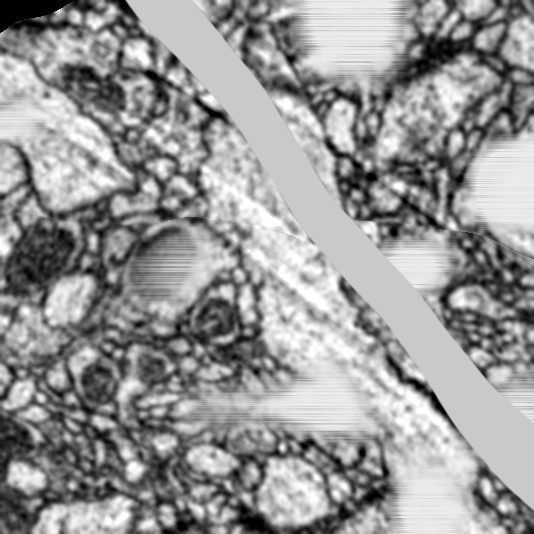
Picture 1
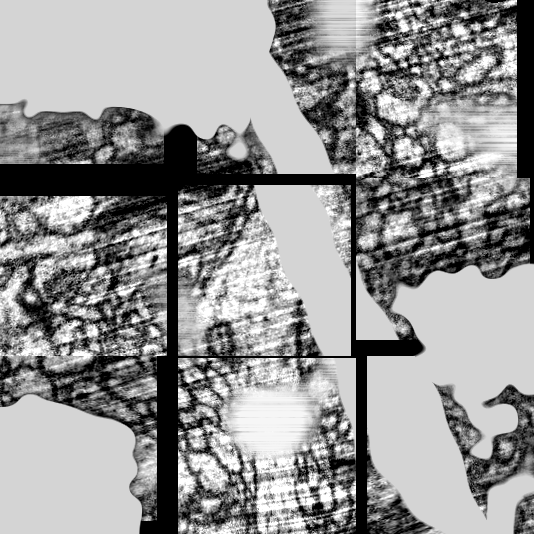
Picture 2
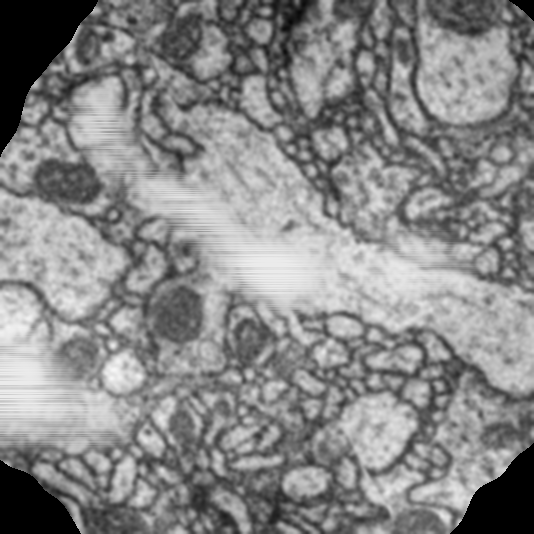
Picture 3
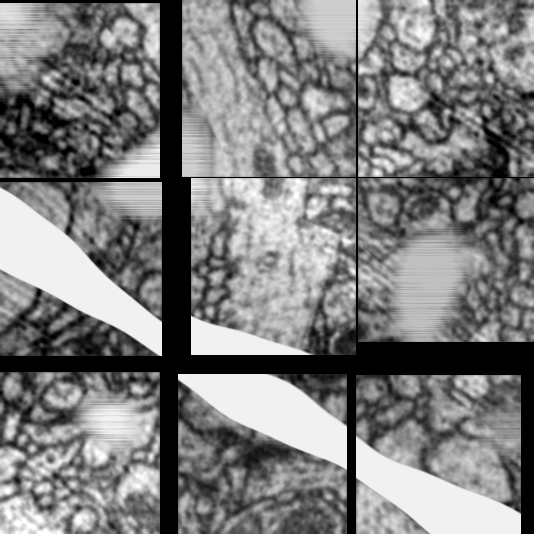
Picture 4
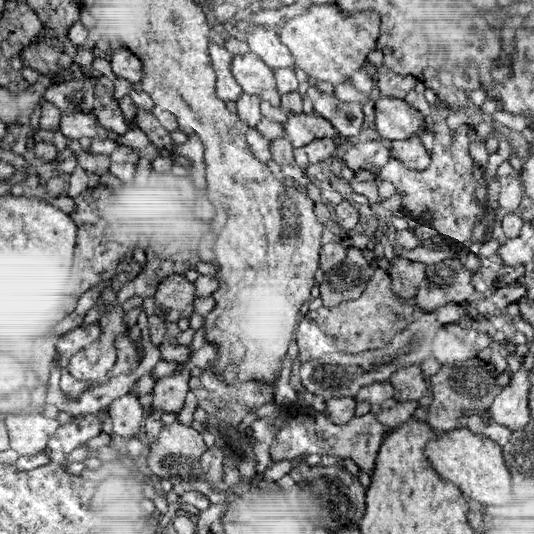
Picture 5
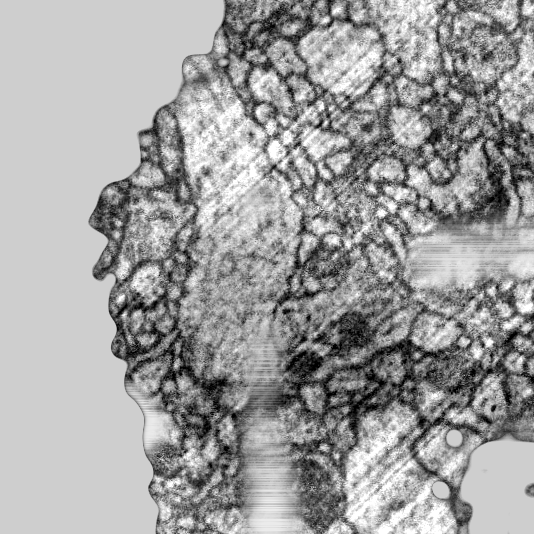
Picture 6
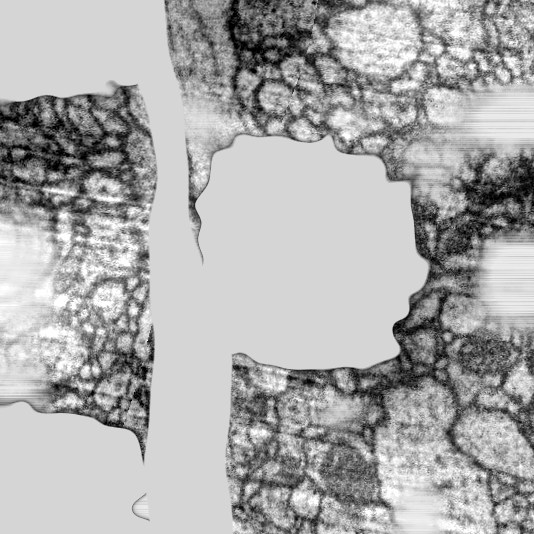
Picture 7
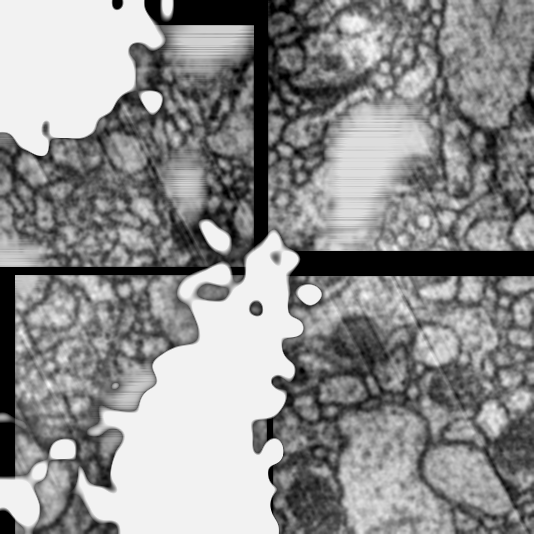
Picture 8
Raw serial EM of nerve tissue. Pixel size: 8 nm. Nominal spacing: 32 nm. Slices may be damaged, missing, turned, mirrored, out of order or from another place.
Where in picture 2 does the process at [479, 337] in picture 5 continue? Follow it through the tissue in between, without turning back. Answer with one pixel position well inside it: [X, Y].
[68, 212]

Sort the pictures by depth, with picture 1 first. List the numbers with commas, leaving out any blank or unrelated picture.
1, 3, 8, 7, 6, 4, 5, 2

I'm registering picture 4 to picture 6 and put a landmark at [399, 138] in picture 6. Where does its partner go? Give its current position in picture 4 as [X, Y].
[394, 102]

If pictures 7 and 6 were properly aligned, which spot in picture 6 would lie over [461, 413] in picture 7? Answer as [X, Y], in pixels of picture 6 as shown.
[428, 431]

